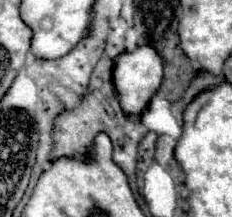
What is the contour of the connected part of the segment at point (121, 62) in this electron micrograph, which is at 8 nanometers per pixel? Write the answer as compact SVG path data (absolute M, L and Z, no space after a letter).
M144 45L138 47L134 53L122 53L120 57L114 59L114 87L118 91L120 105L126 115L142 115L152 97L158 93L160 83L162 83L162 59L152 47Z

